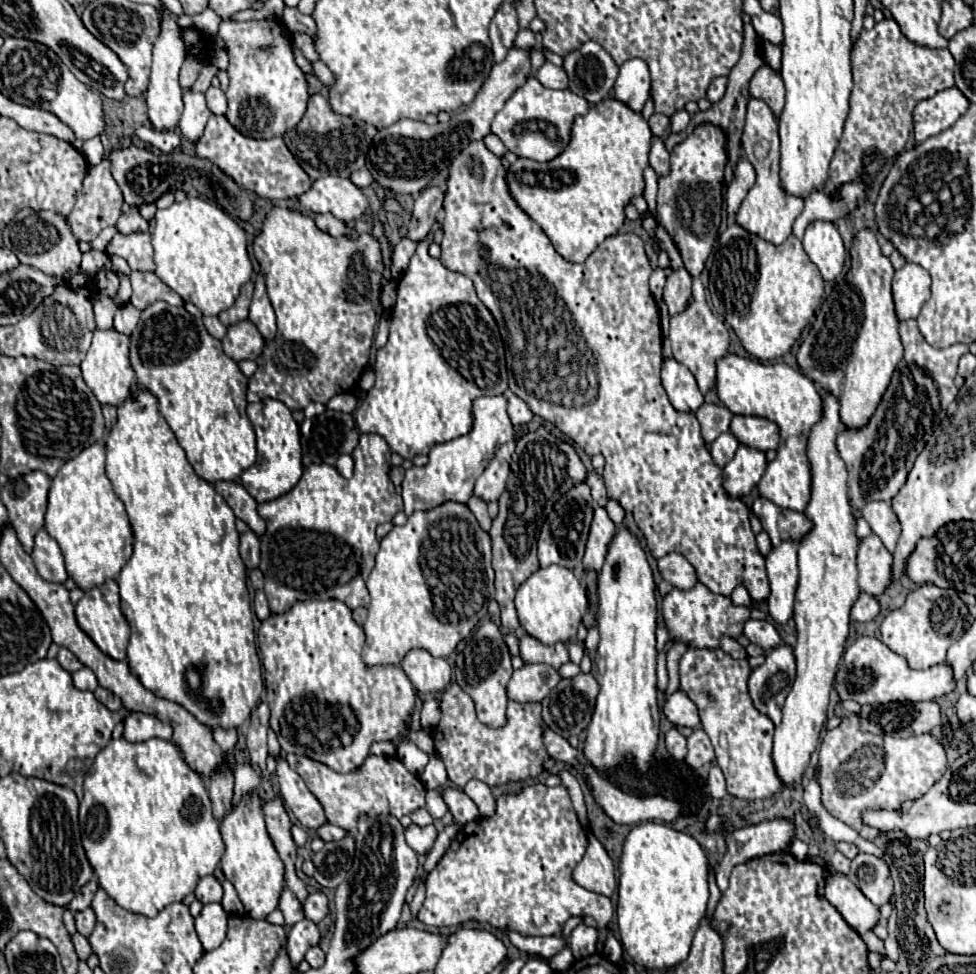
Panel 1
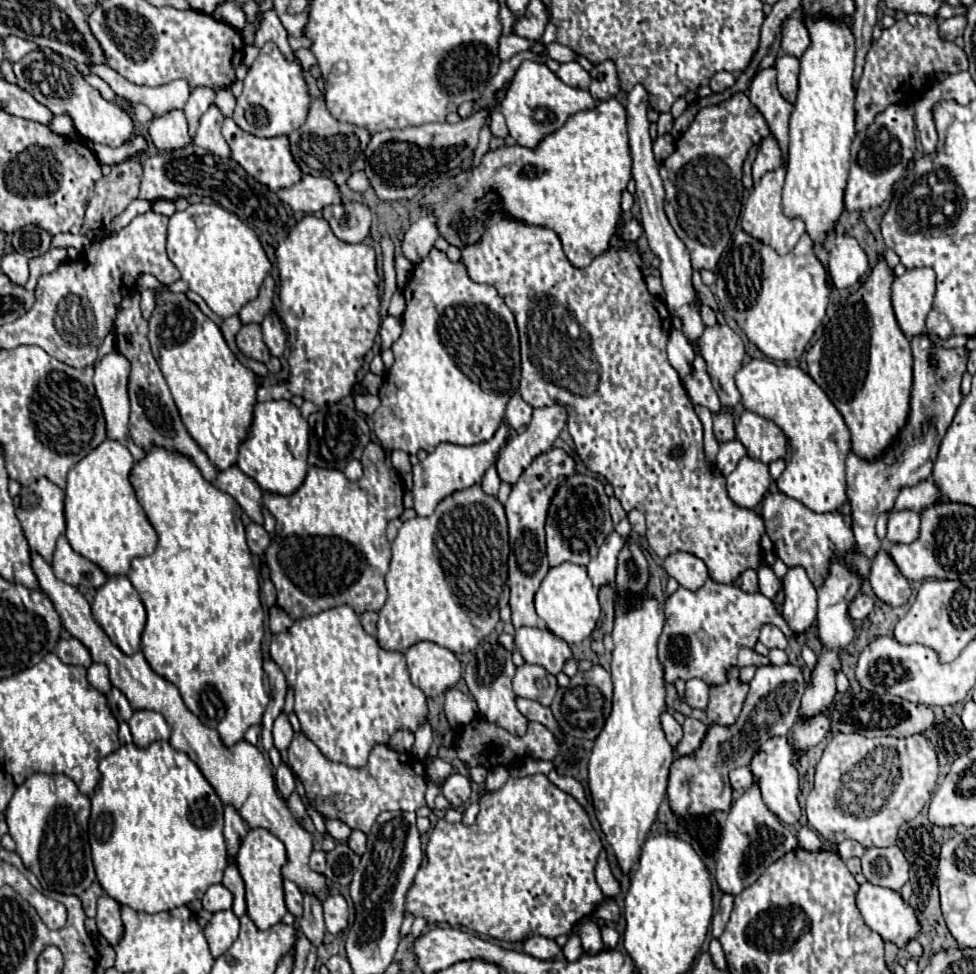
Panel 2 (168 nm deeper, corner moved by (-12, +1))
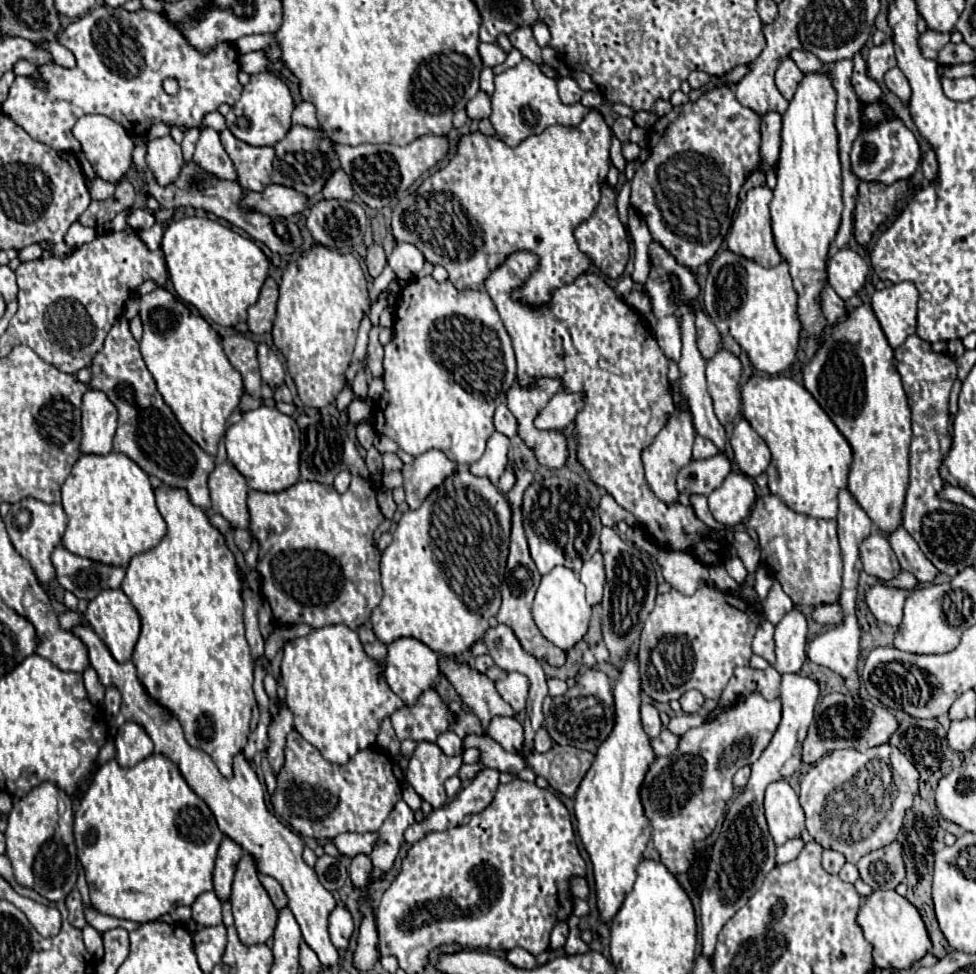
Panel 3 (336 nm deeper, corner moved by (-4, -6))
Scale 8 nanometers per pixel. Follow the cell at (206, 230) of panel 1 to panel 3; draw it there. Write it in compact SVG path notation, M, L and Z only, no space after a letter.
M185 217L167 227L161 249L173 287L185 303L223 327L247 319L247 309L257 301L269 271L269 259L249 237L209 217Z

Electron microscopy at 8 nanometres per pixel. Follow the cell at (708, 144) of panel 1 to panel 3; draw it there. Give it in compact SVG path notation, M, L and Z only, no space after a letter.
M715 87L713 91L701 95L695 103L673 107L671 113L659 117L659 121L651 127L651 157L635 171L635 177L631 181L631 205L645 219L653 239L663 245L683 267L697 271L697 267L709 263L721 247L733 221L737 193L747 175L753 169L759 169L759 125L761 117L747 107L741 107L729 87Z

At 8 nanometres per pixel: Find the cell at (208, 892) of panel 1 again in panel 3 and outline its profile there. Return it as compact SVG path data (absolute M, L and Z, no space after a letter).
M205 891L197 899L197 925L209 927L221 923L221 901L215 895L215 891Z

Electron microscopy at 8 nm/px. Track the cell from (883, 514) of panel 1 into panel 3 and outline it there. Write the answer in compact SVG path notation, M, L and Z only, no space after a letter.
M897 527L893 533L889 533L887 541L889 541L891 549L895 551L903 571L909 571L909 573L911 571L929 571L929 573L911 573L921 583L931 583L937 577L937 569L929 563L929 559L925 559L925 555L917 547L915 539L903 527Z

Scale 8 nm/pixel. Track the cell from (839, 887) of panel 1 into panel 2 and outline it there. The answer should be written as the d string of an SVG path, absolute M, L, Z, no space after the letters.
M865 882L859 888L859 894L857 894L857 906L861 910L861 916L863 916L865 924L873 932L877 932L883 940L893 942L897 948L905 948L921 932L921 924L915 916L915 910L901 898L899 892L893 892L891 888L881 888L881 886Z

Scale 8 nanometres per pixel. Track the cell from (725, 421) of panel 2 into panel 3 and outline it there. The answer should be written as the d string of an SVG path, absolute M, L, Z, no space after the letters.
M695 437L695 445L693 445L693 459L709 459L713 455L717 455L719 449L713 441L705 439L705 437Z

